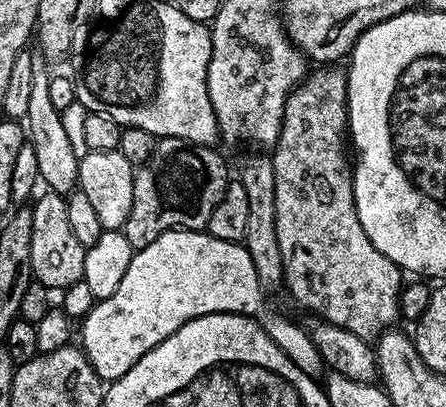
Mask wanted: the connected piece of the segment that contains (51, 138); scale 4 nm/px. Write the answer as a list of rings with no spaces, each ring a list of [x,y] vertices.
[[[38,51],[31,52],[30,58],[32,59],[32,100],[28,102],[28,111],[24,118],[25,136],[32,151],[36,151],[41,184],[55,193],[69,195],[75,192],[78,183],[79,157],[76,151],[72,151],[72,143],[68,143],[60,110],[52,104],[52,99],[48,96],[48,83],[52,73],[51,70],[46,70],[47,58]]]

